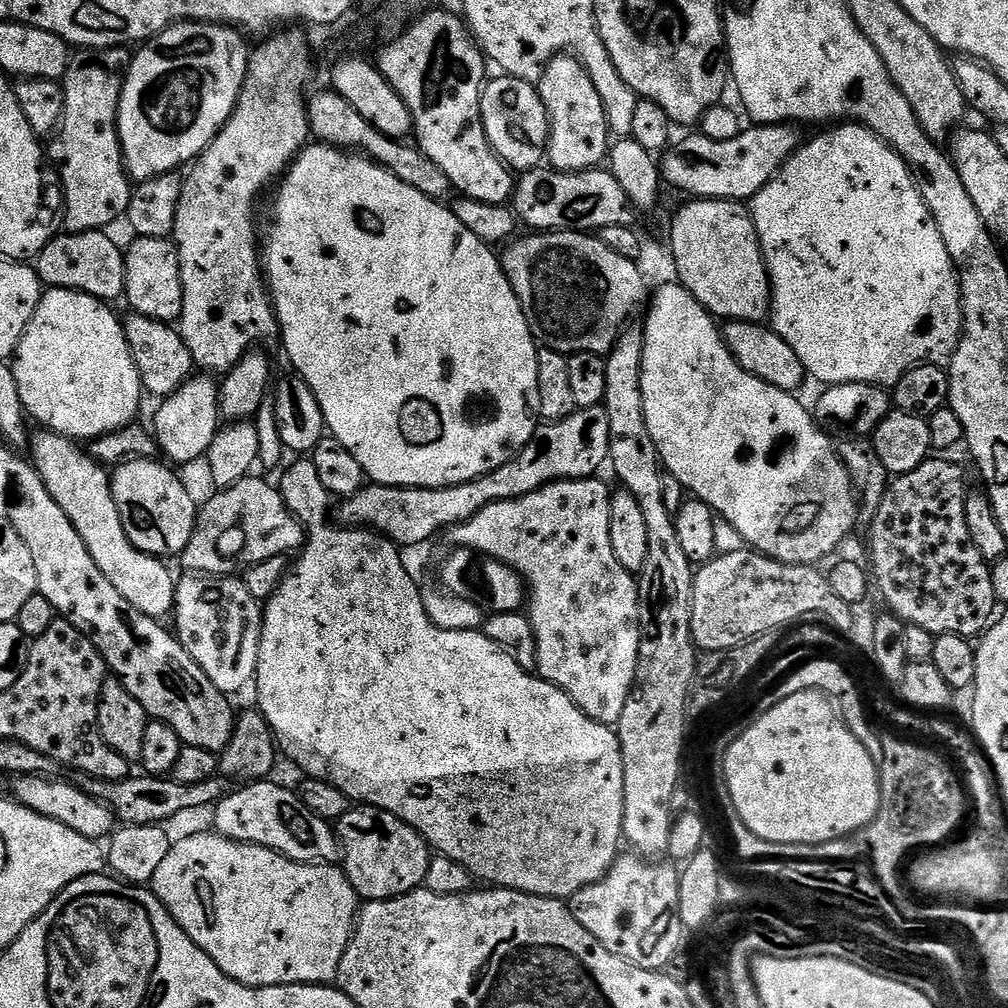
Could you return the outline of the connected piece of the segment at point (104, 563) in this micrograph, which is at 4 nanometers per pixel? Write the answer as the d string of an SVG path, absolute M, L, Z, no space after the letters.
M33 431L30 436L31 448L30 463L32 467L42 478L46 490L50 490L50 498L54 498L54 502L58 502L58 506L62 506L62 511L66 513L66 518L70 518L74 530L78 530L78 538L82 538L82 542L86 542L86 550L90 554L90 558L94 558L94 566L98 566L98 570L102 570L102 574L109 580L110 586L114 586L114 590L118 590L118 594L122 594L122 598L126 598L126 602L130 602L130 606L134 606L134 610L146 614L150 619L160 622L164 620L163 616L171 617L176 606L177 577L172 577L172 572L164 565L167 563L163 559L138 550L126 538L126 530L122 526L122 518L118 514L118 506L114 502L109 469L98 463L85 449L83 452L80 449L83 447L77 441L69 440L66 436L59 436L57 432Z

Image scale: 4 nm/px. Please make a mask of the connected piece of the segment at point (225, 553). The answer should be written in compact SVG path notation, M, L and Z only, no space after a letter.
M249 474L242 482L215 494L196 513L196 525L182 553L185 573L231 577L253 564L266 562L266 558L295 553L303 545L305 525L292 517L293 509L285 506L279 487L271 488L266 481L255 480L255 475Z

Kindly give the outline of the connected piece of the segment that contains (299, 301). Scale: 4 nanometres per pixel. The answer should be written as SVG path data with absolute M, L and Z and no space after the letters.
M319 142L309 143L304 151L289 164L288 171L279 181L275 192L276 209L272 212L272 221L268 224L268 233L265 236L263 233L262 236L262 276L266 281L267 291L270 293L272 307L276 313L278 332L282 340L284 336L284 352L288 355L293 370L296 371L293 373L299 379L304 380L306 386L310 386L310 390L324 415L324 423L331 439L342 442L342 446L346 446L346 450L350 450L350 454L354 454L354 458L358 458L358 466L362 466L365 477L371 483L380 484L384 488L445 488L446 486L476 480L479 476L490 474L494 470L498 470L498 466L513 460L527 446L538 427L538 409L536 406L538 402L538 341L532 335L530 326L526 322L526 314L522 310L522 306L517 302L518 294L505 290L503 287L501 287L502 289L496 288L496 279L498 282L504 280L501 257L497 253L495 256L492 253L495 251L489 245L482 243L474 234L470 234L470 230L466 230L466 226L462 226L458 222L458 218L452 214L451 207L445 206L439 199L432 199L427 197L426 194L420 193L414 186L402 182L402 179L396 177L390 170L352 150L341 150Z

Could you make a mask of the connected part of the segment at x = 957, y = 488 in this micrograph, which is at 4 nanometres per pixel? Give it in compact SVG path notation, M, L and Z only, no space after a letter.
M929 458L918 466L918 470L910 470L910 474L895 477L888 484L881 506L866 528L868 556L872 559L870 576L875 591L877 588L881 598L888 603L887 611L905 625L918 626L931 636L954 634L976 638L993 623L997 615L998 601L994 594L992 570L984 559L977 537L976 540L972 537L972 528L964 513L967 508L964 476L959 466L951 464L948 458Z

